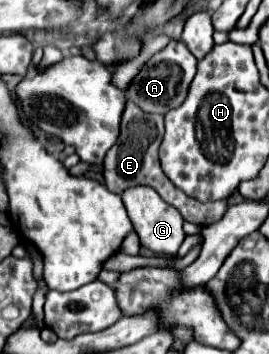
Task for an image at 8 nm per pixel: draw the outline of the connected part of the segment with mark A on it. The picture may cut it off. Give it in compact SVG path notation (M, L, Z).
M171 40L161 52L153 54L143 64L143 70L139 70L139 74L131 80L131 86L127 88L127 98L143 112L167 114L167 110L173 110L183 104L195 74L197 74L197 60L193 58L193 54L187 50L183 42Z

